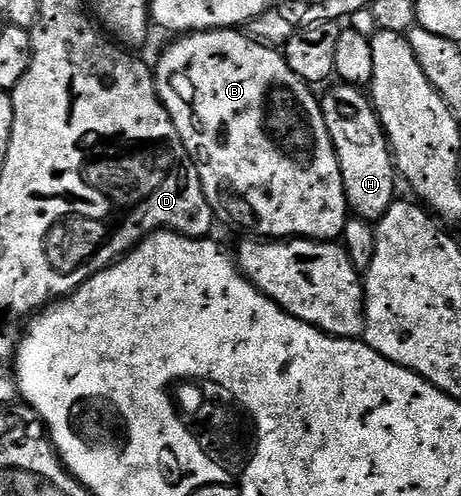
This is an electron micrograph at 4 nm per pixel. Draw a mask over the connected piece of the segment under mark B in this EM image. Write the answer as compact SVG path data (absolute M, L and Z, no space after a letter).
M239 29L231 30L199 30L197 34L186 34L172 40L164 50L164 55L154 62L154 77L156 91L160 103L166 108L182 144L188 149L194 159L194 165L202 188L207 193L208 202L212 206L213 215L221 223L227 218L236 218L236 228L257 230L259 237L264 240L287 240L290 238L314 238L318 242L331 242L339 239L344 233L344 225L350 217L346 192L342 184L342 172L338 164L338 156L334 152L334 144L330 140L330 132L326 128L326 120L322 116L320 98L312 95L313 87L290 68L290 64L277 47L257 42L247 33Z

